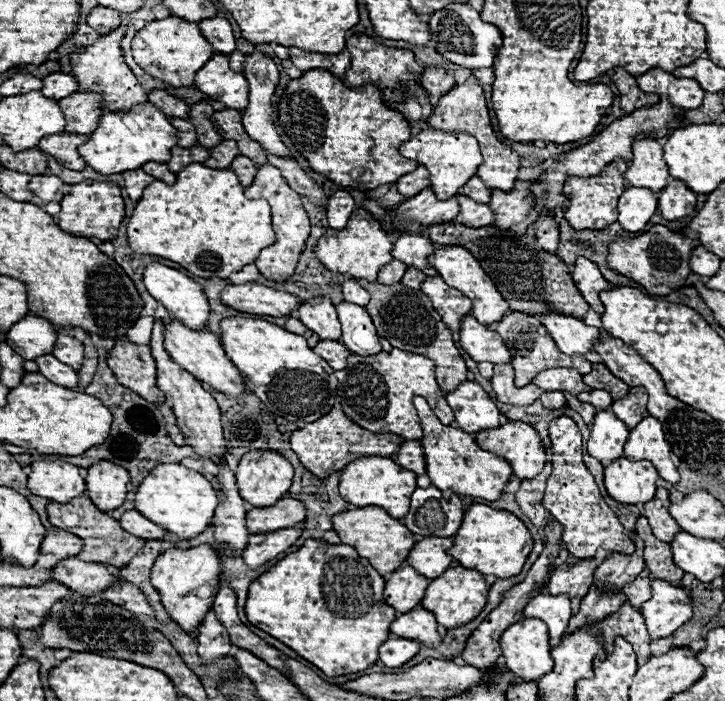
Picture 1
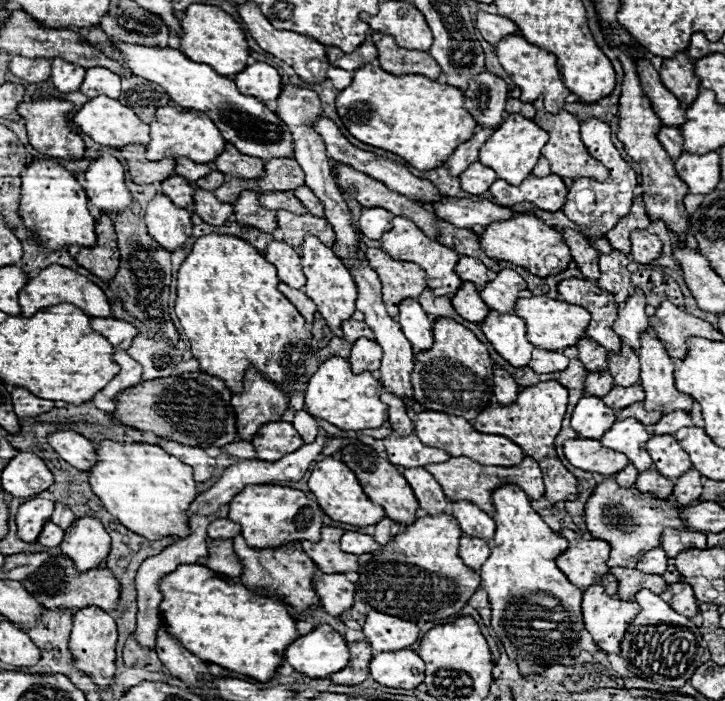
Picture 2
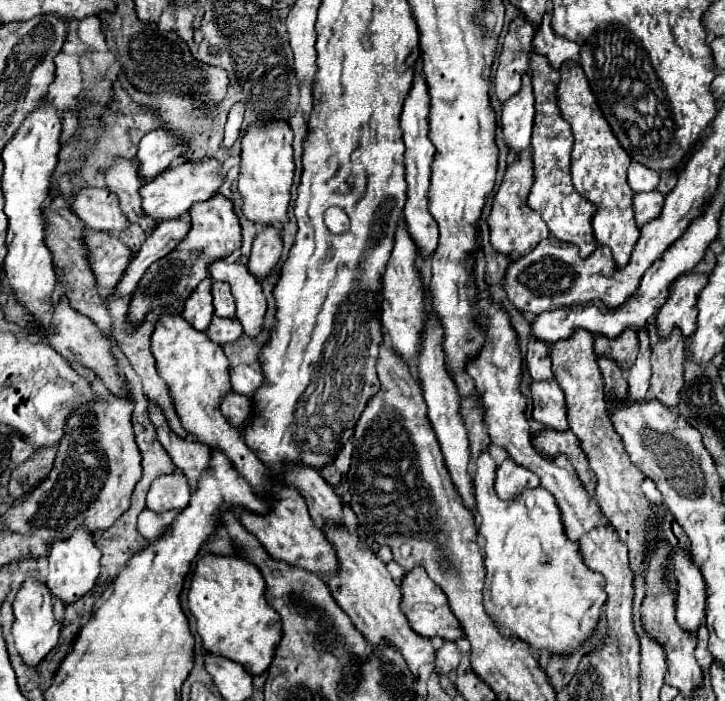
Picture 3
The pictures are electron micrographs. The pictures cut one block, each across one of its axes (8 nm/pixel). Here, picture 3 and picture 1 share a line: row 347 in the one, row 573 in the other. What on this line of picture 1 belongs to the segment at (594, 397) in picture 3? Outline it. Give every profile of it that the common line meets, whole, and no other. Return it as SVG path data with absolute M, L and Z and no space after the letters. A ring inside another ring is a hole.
M584 560L574 566L558 566L550 580L548 580L548 592L558 596L558 594L568 594L572 600L584 598L586 592L590 590L594 582L594 570L596 570L596 560Z

